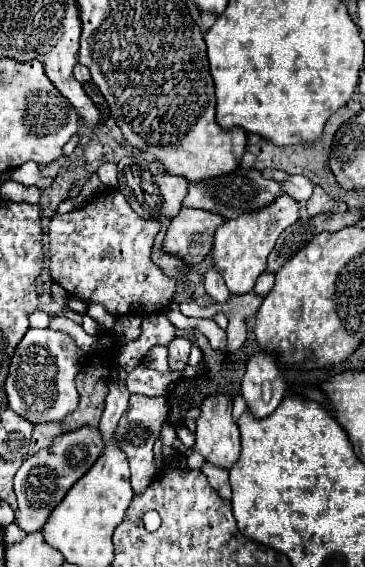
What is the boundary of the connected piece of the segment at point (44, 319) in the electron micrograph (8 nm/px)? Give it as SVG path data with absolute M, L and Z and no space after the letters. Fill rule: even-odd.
M34 311L34 315L30 315L30 325L32 327L48 327L52 321L54 313L44 313L44 311Z

